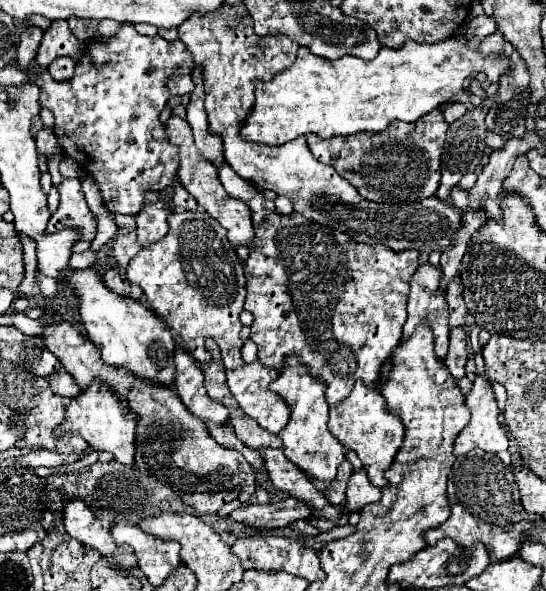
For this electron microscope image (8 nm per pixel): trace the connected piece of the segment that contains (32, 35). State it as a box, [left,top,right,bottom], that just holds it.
[18,27,44,69]

